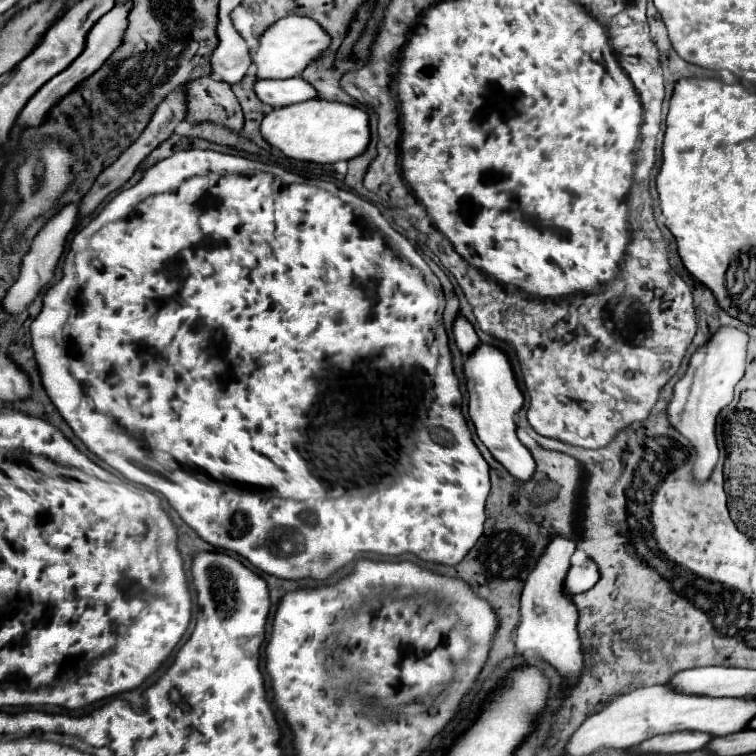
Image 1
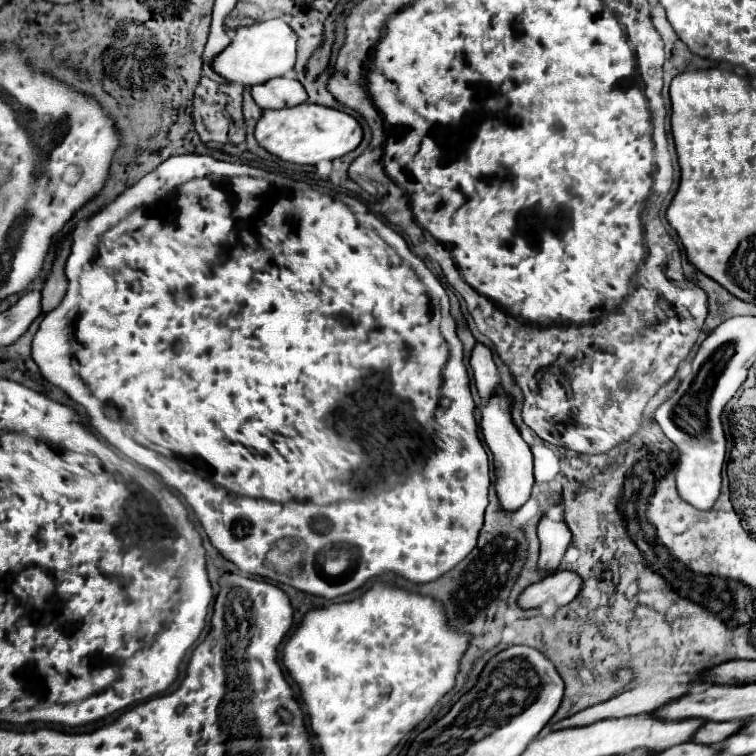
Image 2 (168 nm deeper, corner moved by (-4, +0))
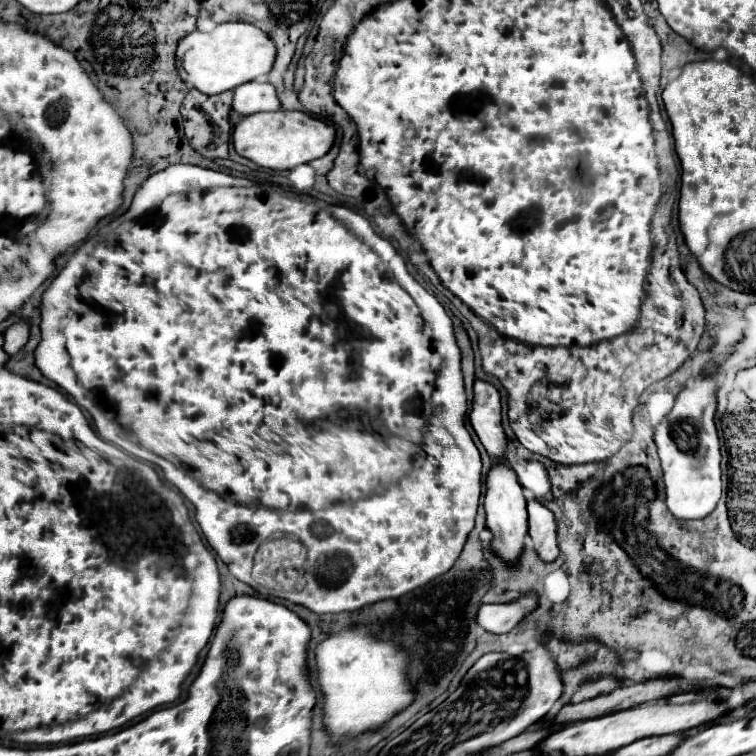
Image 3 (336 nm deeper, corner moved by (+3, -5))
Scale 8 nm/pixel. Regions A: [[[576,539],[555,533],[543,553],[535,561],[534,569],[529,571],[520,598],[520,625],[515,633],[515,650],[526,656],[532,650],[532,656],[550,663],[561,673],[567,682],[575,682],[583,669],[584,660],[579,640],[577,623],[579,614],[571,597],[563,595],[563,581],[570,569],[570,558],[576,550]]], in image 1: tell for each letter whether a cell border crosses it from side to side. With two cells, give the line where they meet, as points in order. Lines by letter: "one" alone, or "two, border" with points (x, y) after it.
A: one

